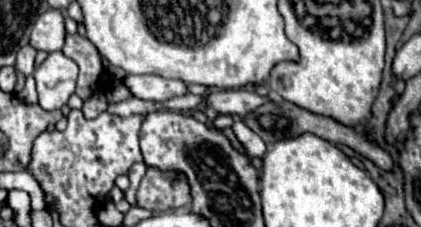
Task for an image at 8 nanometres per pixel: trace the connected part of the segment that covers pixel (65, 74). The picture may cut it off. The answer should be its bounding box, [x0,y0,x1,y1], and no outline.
[34,51,78,111]

